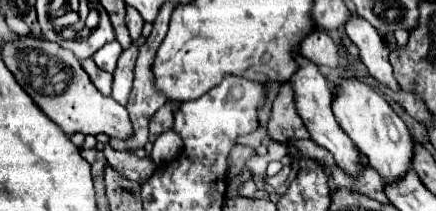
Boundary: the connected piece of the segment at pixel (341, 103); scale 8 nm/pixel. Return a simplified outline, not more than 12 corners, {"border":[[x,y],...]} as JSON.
{"border":[[364,79],[340,81],[340,127],[386,185],[412,169],[414,143]]}

